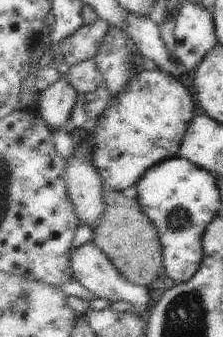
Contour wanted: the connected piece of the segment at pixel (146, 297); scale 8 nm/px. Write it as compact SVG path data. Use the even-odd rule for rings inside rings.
M94 240L73 249L72 264L75 278L85 284L88 289L91 289L97 298L105 298L113 302L123 300L135 304L134 312L141 313L148 321L150 320L152 317L150 288L145 285L132 283Z

